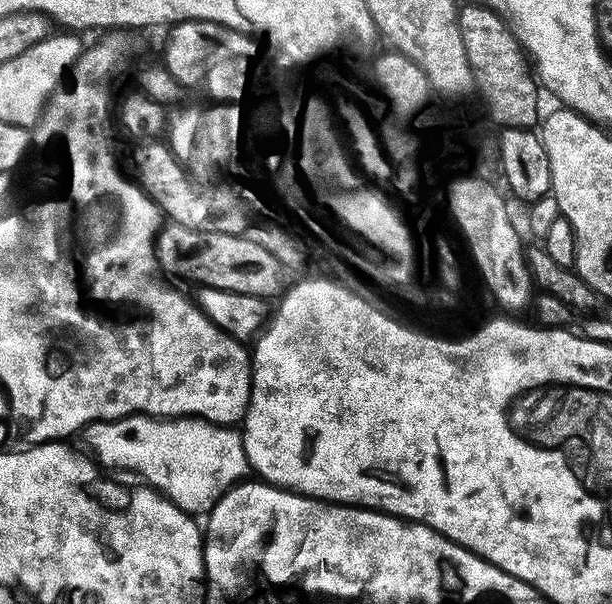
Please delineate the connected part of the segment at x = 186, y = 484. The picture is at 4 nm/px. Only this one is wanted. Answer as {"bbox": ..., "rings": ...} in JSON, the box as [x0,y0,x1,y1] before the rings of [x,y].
{"bbox":[81,414,249,516],"rings":[[[130,414],[129,417],[117,418],[114,422],[93,422],[82,431],[81,438],[87,441],[92,450],[90,453],[100,467],[117,465],[136,470],[146,485],[158,490],[174,506],[192,516],[206,515],[219,503],[219,498],[225,491],[244,481],[249,474],[242,433],[229,426],[214,426],[212,422],[194,416],[153,419],[146,414]]]}

